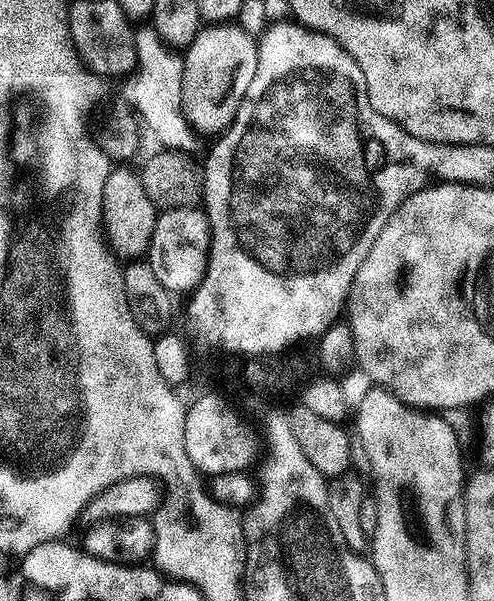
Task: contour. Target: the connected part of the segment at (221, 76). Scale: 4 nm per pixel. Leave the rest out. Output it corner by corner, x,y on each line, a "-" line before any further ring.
215,23
200,28
183,57
183,116
196,134
219,133
235,120
239,101
255,74
257,41
238,23

